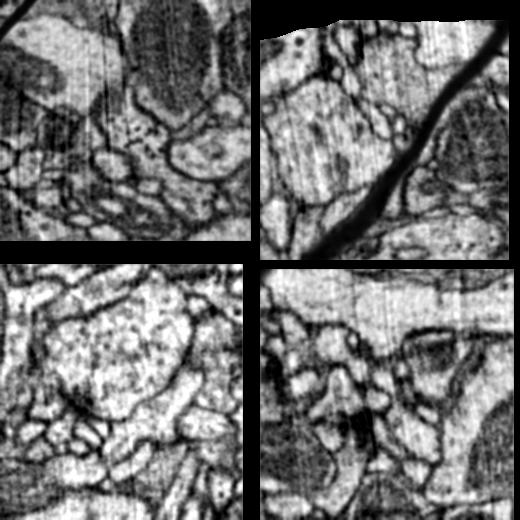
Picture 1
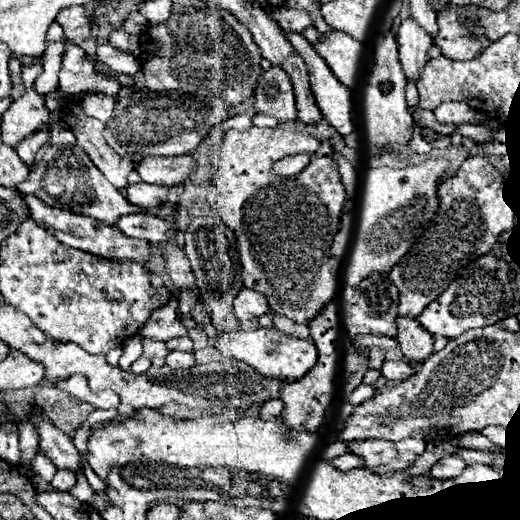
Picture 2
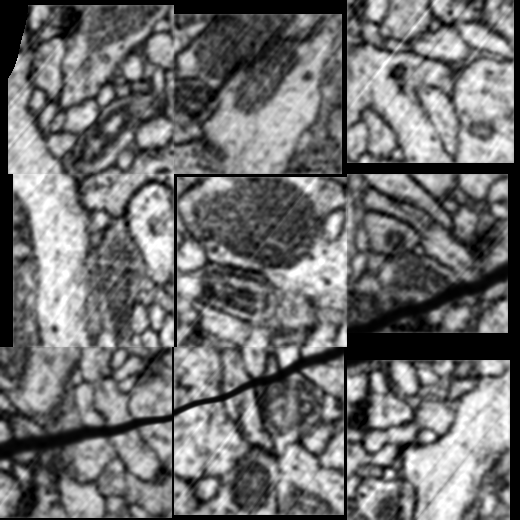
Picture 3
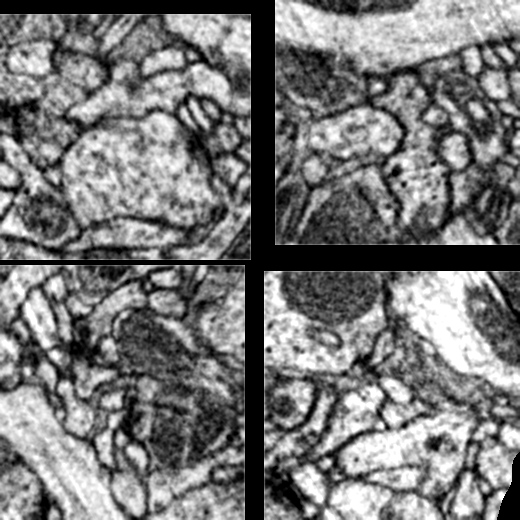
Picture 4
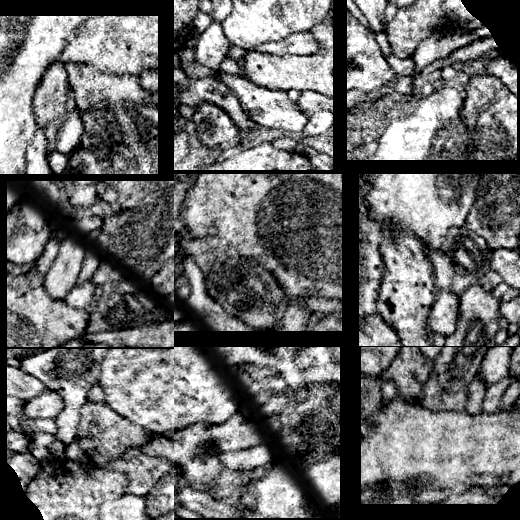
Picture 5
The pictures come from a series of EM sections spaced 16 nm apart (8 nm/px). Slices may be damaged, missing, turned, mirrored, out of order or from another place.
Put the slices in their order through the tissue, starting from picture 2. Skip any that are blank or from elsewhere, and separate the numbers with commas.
2, 3, 1, 4, 5

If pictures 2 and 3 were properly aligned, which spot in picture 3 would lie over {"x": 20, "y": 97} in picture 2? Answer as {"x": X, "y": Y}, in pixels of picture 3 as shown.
{"x": 358, "y": 466}

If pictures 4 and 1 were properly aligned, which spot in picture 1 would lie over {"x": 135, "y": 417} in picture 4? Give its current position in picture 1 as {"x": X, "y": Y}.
{"x": 269, "y": 372}

